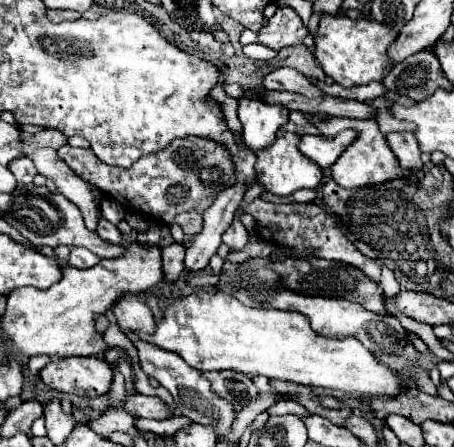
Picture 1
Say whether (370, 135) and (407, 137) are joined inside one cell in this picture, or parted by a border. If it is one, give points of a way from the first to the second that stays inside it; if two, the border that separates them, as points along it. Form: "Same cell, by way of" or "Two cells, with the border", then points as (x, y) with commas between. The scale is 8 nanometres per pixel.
Two cells, with the border (386, 137), (386, 140), (388, 141), (388, 144), (390, 145), (392, 152), (394, 152), (395, 157), (398, 159), (399, 165), (403, 169), (413, 171)

